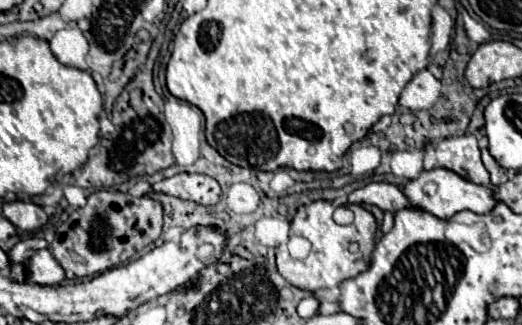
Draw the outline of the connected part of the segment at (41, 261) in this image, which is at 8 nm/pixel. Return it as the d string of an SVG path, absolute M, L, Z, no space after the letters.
M38 250L28 260L28 280L36 284L60 284L66 278L64 268L54 260L50 250Z

